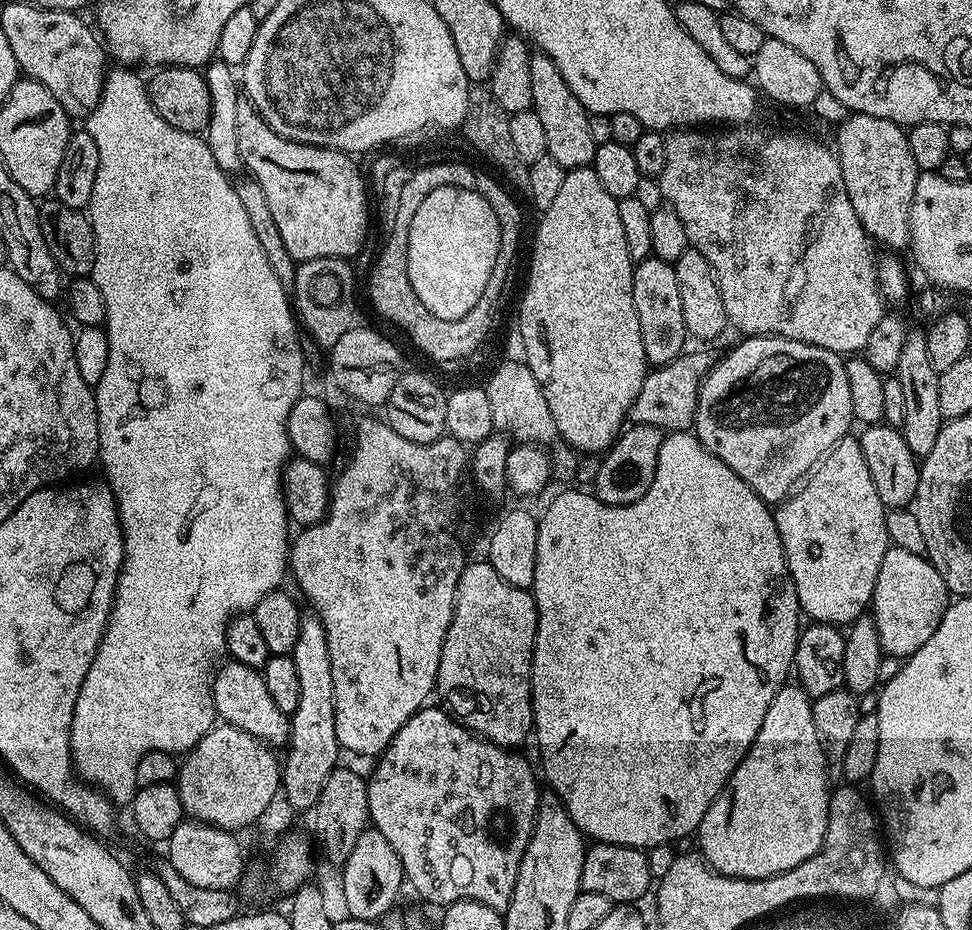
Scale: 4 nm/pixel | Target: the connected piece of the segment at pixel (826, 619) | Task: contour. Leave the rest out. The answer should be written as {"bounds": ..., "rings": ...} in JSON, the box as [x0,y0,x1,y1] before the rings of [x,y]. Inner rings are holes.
{"bounds":[774,434,890,626],"rings":[[[852,434],[839,440],[788,499],[780,501],[774,512],[778,534],[782,538],[788,574],[796,587],[800,611],[809,621],[847,626],[865,615],[872,603],[882,558],[886,558],[886,550],[890,546],[885,511],[882,498],[878,498],[878,490],[874,490],[870,466],[866,466],[866,458],[862,458],[860,441]]]}

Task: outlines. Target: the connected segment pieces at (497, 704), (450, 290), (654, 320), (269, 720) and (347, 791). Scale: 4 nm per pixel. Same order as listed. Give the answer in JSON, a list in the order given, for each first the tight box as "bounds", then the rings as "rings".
[{"bounds":[435,562,538,750],"rings":[[[487,562],[481,564],[465,563],[460,581],[456,587],[456,605],[454,606],[454,614],[450,626],[446,630],[446,638],[442,642],[442,658],[438,662],[438,674],[436,675],[435,691],[440,692],[440,696],[445,700],[447,711],[455,716],[464,727],[481,736],[483,740],[489,740],[491,744],[497,744],[499,748],[507,748],[509,750],[519,749],[520,743],[524,739],[533,735],[532,726],[532,655],[534,654],[534,646],[536,645],[536,627],[538,626],[538,614],[536,613],[536,600],[533,598],[531,591],[527,588],[519,588],[518,586],[510,586],[510,582],[506,582],[498,574],[498,570],[494,570],[494,566]]]},{"bounds":[408,186,500,320],"rings":[[[441,186],[422,201],[414,214],[414,222],[410,222],[410,242],[408,243],[408,273],[410,286],[414,286],[414,294],[418,294],[418,302],[443,320],[457,320],[470,310],[474,310],[474,302],[482,298],[482,290],[486,290],[486,282],[490,282],[490,270],[494,270],[494,262],[500,249],[500,227],[498,218],[494,218],[494,210],[486,198],[476,191],[462,190],[458,186]]]},{"bounds":[632,256,690,365],"rings":[[[649,256],[632,269],[632,293],[634,310],[638,310],[638,322],[642,330],[642,346],[646,350],[649,365],[669,364],[685,351],[690,337],[686,330],[686,318],[682,318],[682,297],[678,290],[676,265]]]},{"bounds":[211,659,290,745],"rings":[[[229,659],[227,663],[224,665],[221,663],[211,677],[212,704],[216,707],[217,717],[238,730],[246,730],[246,734],[258,738],[266,745],[287,745],[290,716],[289,713],[278,710],[274,698],[270,698],[270,690],[266,690],[263,671],[242,666],[234,659]]]},{"bounds":[310,768,369,866],"rings":[[[337,768],[326,778],[316,803],[310,809],[312,815],[312,832],[315,847],[336,866],[342,866],[346,858],[350,858],[350,850],[354,850],[359,835],[369,827],[368,819],[368,780],[360,777],[352,768]]]}]

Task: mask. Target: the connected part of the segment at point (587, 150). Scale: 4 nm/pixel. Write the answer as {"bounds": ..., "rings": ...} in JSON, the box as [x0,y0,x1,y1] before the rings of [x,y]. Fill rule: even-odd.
{"bounds":[530,52,596,169],"rings":[[[541,52],[533,53],[530,60],[530,87],[533,99],[531,111],[538,114],[546,133],[548,155],[564,169],[586,168],[591,165],[596,153],[596,143],[590,134],[589,112],[578,102],[578,98],[553,60]]]}

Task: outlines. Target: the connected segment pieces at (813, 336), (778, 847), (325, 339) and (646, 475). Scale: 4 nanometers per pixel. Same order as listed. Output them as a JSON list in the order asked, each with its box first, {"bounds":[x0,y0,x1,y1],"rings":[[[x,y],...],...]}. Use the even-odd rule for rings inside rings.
[{"bounds":[658,126,886,354],"rings":[[[736,126],[731,130],[669,131],[664,138],[666,170],[662,170],[658,177],[660,192],[668,199],[665,201],[676,211],[678,218],[682,218],[689,245],[697,248],[715,270],[728,323],[733,329],[741,328],[748,336],[785,336],[841,354],[863,353],[866,342],[870,342],[870,332],[886,314],[886,301],[876,281],[877,257],[872,256],[874,244],[862,222],[858,222],[854,206],[850,206],[850,194],[846,194],[846,182],[842,182],[840,159],[829,145],[827,148],[800,132],[763,132],[760,128],[752,127],[756,126]]]},{"bounds":[699,682,830,880],"rings":[[[786,682],[778,694],[774,694],[774,702],[770,702],[770,710],[766,710],[766,718],[762,718],[758,738],[754,738],[750,750],[700,819],[699,851],[708,866],[723,876],[761,880],[794,870],[794,866],[806,862],[806,858],[815,854],[826,838],[830,795],[828,783],[828,758],[824,742],[814,726],[812,700],[799,683]]]},{"bounds":[291,258,356,350],"rings":[[[314,258],[313,260],[302,260],[297,263],[294,286],[291,288],[291,295],[294,297],[294,308],[299,319],[308,327],[308,332],[324,347],[324,350],[331,350],[334,342],[346,334],[356,323],[356,276],[347,259],[344,258]]]},{"bounds":[594,424,665,506],"rings":[[[632,424],[625,427],[617,436],[615,444],[603,453],[600,469],[596,472],[596,488],[594,494],[602,502],[610,506],[626,506],[630,502],[638,502],[646,490],[654,482],[654,470],[658,470],[658,452],[662,450],[665,438],[663,428]]]}]

